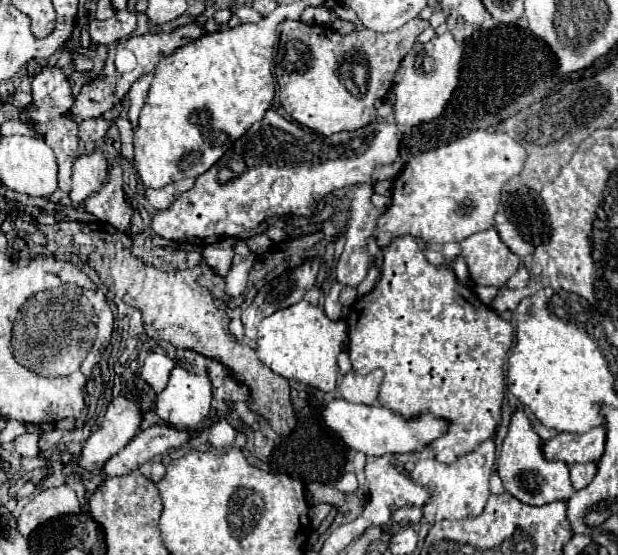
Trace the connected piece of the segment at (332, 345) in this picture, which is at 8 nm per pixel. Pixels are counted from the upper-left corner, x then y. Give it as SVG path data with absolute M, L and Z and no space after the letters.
M301 300L299 304L277 310L275 314L263 318L257 332L255 352L257 358L275 374L315 386L323 392L331 392L335 390L337 382L337 354L341 352L343 340L347 340L347 326L343 320L333 322L319 306Z

